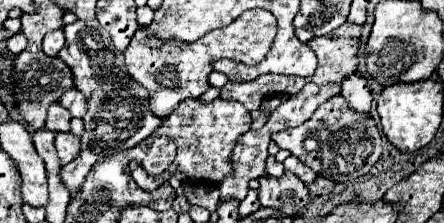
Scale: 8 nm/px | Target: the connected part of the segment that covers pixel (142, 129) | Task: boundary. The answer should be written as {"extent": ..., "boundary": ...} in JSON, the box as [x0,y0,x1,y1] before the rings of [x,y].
{"extent":[57,20,161,196],"boundary":[[[77,20],[65,26],[65,46],[57,54],[67,66],[73,70],[75,88],[85,94],[89,110],[83,118],[85,134],[81,136],[81,152],[79,156],[61,166],[59,178],[69,190],[71,196],[79,194],[79,186],[83,186],[89,170],[109,154],[129,150],[137,146],[141,140],[151,136],[151,132],[161,124],[161,118],[151,114],[147,106],[147,90],[137,82],[127,78],[123,70],[125,58],[119,50],[115,50],[109,34],[101,28],[97,20]]]}

